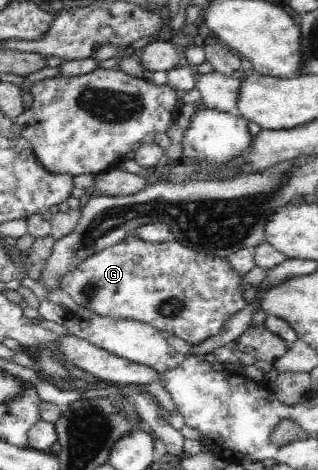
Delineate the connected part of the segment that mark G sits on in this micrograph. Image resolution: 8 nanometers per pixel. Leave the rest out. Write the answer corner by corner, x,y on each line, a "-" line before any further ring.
132,233
120,243
87,257
75,268
64,273
59,279
59,287
78,305
88,306
97,314
124,316
148,322
156,329
168,331
169,335
180,337
194,346
217,336
228,319
246,305
242,296
242,281
244,275
238,274
232,268
228,258
197,252
176,241
148,243

